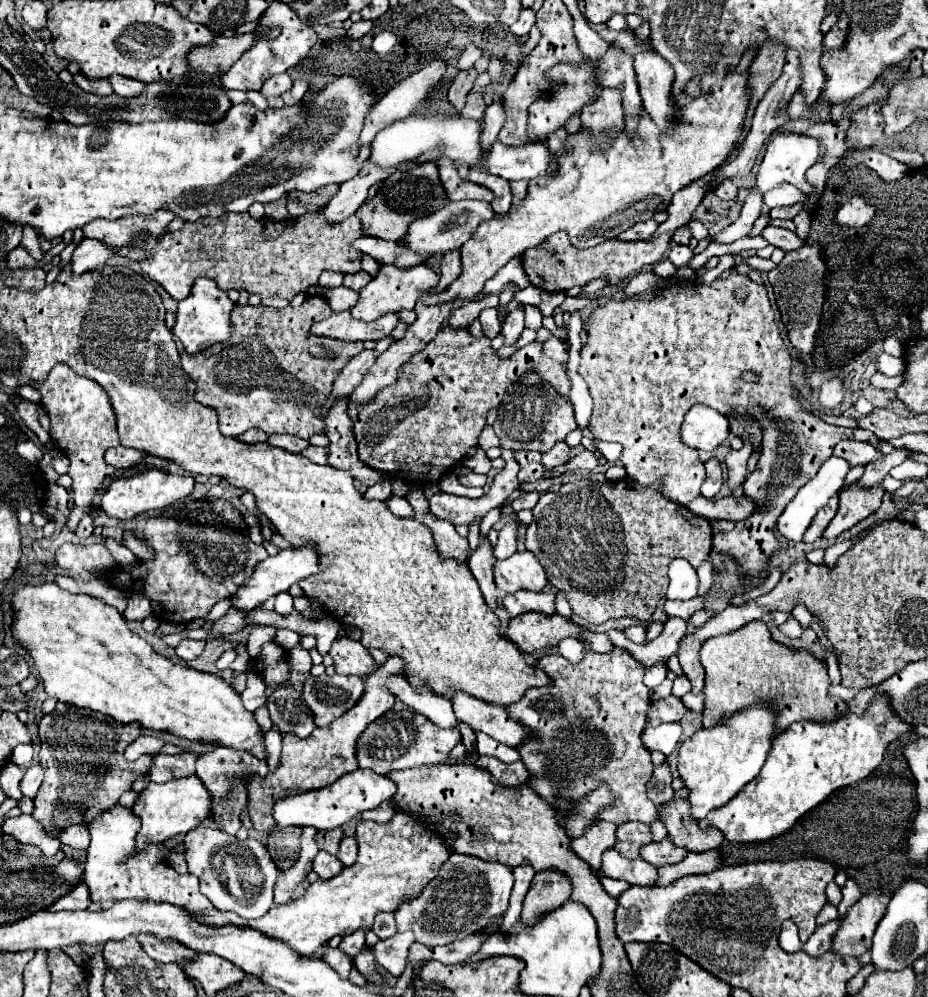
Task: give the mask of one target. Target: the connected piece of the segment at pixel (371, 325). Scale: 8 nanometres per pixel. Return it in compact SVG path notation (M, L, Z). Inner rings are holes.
M342 310L342 312L334 312L330 318L312 324L312 334L316 336L332 336L332 338L340 338L340 340L380 340L384 336L388 336L396 326L398 326L400 318L396 312L388 312L384 316L380 316L378 320L372 322L364 322L364 320L356 320L352 316L350 310Z

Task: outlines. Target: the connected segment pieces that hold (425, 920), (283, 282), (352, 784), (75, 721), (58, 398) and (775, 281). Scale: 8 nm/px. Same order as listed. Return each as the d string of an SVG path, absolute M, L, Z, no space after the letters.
M450 854L448 862L440 866L438 876L422 888L420 896L406 900L394 912L398 930L412 930L416 934L416 940L428 946L460 940L482 930L488 922L506 912L512 884L512 870L504 864L484 862L476 856Z
M324 208L308 212L300 218L288 218L288 220L272 220L262 218L254 220L248 212L234 214L228 212L222 218L200 218L196 222L184 222L184 226L176 232L168 232L164 238L160 238L160 244L152 250L152 256L148 260L142 260L142 272L148 274L154 282L162 284L164 290L176 298L184 300L198 276L212 278L220 290L248 290L250 294L260 294L262 298L284 298L292 300L298 292L304 292L306 288L318 284L318 276L322 270L338 270L338 272L358 272L362 270L362 252L352 248L352 240L358 240L364 236L362 224L358 216L348 216L340 224L324 224Z
M354 770L343 775L340 780L336 780L336 784L328 788L320 788L316 792L302 792L296 796L284 796L276 800L276 804L272 806L272 816L276 820L274 830L288 828L290 824L314 826L318 830L340 828L346 822L350 822L354 816L362 814L364 810L372 810L382 802L390 800L394 794L396 794L396 784L386 776L380 776L372 770Z
M58 702L54 712L46 714L40 720L40 766L44 770L44 782L34 798L34 820L42 822L44 832L62 832L72 824L90 824L96 816L118 804L120 794L132 790L132 784L150 772L152 756L142 756L136 762L124 758L124 750L132 744L142 732L140 724L120 724L112 718L92 712L86 708L76 708L72 704Z
M56 364L48 378L42 382L32 382L32 386L40 392L44 410L50 416L50 436L60 450L70 452L70 478L74 480L74 510L88 512L92 506L92 498L96 490L102 486L106 476L106 462L104 452L112 446L118 446L118 432L116 432L116 416L110 406L108 394L90 378L74 374L68 364Z
M804 244L798 250L792 250L784 256L776 270L768 272L768 280L776 294L776 304L782 312L782 322L788 328L790 342L802 354L814 350L816 332L820 328L822 306L824 306L824 276L826 276L826 262L820 254L820 244Z

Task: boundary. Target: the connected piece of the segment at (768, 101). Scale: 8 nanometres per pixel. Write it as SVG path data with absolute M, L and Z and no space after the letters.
M792 48L792 50L788 50L788 56L786 56L786 64L784 64L782 76L768 88L766 96L760 100L760 104L758 104L758 108L756 108L756 112L754 112L752 130L750 130L750 134L748 134L746 140L744 140L744 146L742 146L740 156L738 156L732 164L728 164L728 166L724 166L724 168L720 168L720 170L716 172L716 178L712 180L710 190L716 188L716 184L720 184L724 178L734 178L734 176L740 178L740 176L746 176L746 174L752 170L752 166L754 166L754 162L756 162L756 156L758 156L760 148L764 146L764 142L768 140L768 136L770 136L774 130L778 130L780 126L786 124L784 106L786 106L786 102L792 98L792 94L798 90L800 80L802 80L802 72L800 72L800 56L798 56L798 52Z

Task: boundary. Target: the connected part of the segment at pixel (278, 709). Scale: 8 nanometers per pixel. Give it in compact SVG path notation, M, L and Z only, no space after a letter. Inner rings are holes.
M282 684L280 688L272 690L266 706L270 710L272 722L282 732L292 732L300 738L306 738L316 728L312 722L312 714L304 704L300 692L294 690L290 684Z

